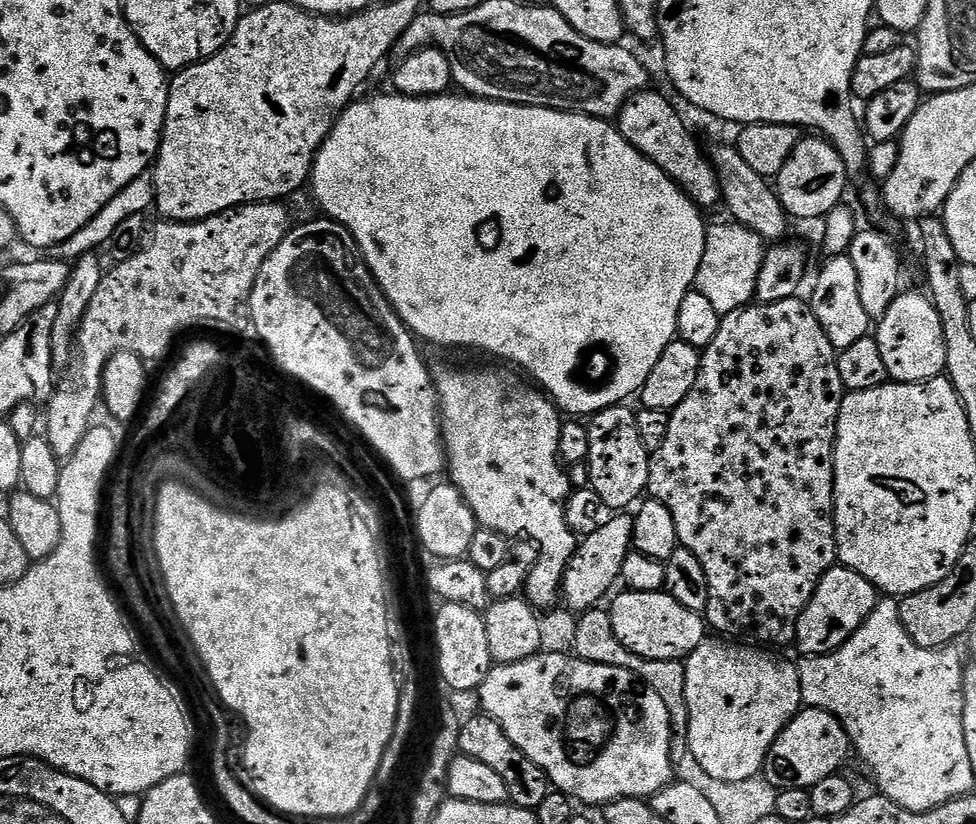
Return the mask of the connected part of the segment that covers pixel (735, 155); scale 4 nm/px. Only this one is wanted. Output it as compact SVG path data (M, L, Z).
M724 144L721 148L711 149L710 159L716 168L716 177L720 180L720 193L722 195L723 207L728 207L728 212L733 221L741 224L744 228L749 228L754 234L758 234L765 242L780 242L785 239L790 225L790 217L784 211L782 202L776 197L776 189L758 170L753 170L742 158L742 154L731 144Z

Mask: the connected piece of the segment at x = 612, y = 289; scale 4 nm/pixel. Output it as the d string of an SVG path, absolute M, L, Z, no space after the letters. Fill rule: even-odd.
M453 94L443 96L391 95L368 96L365 100L357 98L341 112L336 120L336 125L330 130L326 142L316 152L316 160L312 164L310 189L312 188L317 202L320 203L321 210L324 211L321 213L327 219L335 220L337 224L346 226L352 232L352 236L360 248L360 254L364 257L365 264L372 272L373 278L380 283L380 288L383 290L385 298L391 302L392 309L407 324L408 331L421 341L429 340L430 343L437 344L440 348L477 348L480 352L489 352L490 355L497 356L500 359L497 361L507 362L527 373L551 397L561 413L572 418L591 418L597 412L623 405L628 402L631 396L633 399L646 382L646 378L650 378L650 370L654 370L658 358L662 358L662 350L666 350L666 346L670 346L670 342L677 339L678 306L682 306L682 298L686 298L686 294L693 291L698 266L702 266L702 254L706 250L708 228L706 223L704 224L705 213L696 207L696 203L688 197L687 192L680 185L675 184L658 165L647 160L634 146L630 146L630 142L626 142L626 138L620 133L619 127L608 120L599 120L597 116L588 116L585 112L560 112L556 108L535 108L529 104L507 104L501 100L482 100L478 96L467 94L455 94L456 96L452 96ZM588 344L601 344L605 350L610 350L612 363L608 373L608 381L606 386L602 386L599 390L586 390L582 385L574 383L574 377L570 374L572 368L576 368L576 356L580 356L580 348L588 348Z

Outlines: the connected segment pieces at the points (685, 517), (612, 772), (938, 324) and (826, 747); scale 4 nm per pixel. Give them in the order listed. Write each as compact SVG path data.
M797 298L769 304L753 302L733 312L723 313L718 334L714 334L714 342L710 342L710 346L703 349L700 373L698 382L694 382L694 390L690 390L690 394L686 394L686 398L682 398L682 402L672 409L668 418L670 430L666 430L666 439L656 452L651 453L648 461L650 474L647 495L662 502L662 506L670 510L674 518L674 530L678 530L679 547L690 550L690 554L694 554L694 558L702 562L702 570L708 583L706 624L711 631L712 628L716 631L713 633L723 634L728 638L747 638L760 646L791 645L795 641L798 618L806 602L810 602L822 577L831 568L837 567L834 454L836 423L846 395L842 374L838 374L837 355L838 349L830 342L830 338L826 338L826 330L822 330L807 299Z
M541 650L522 662L493 666L478 690L478 697L484 707L483 715L500 723L506 738L548 775L549 785L557 792L565 792L573 801L603 806L616 800L650 798L673 783L672 727L662 698L630 670L586 662L567 651L548 651Z
M901 291L894 306L886 310L874 328L874 339L878 342L889 381L897 384L921 384L927 380L939 380L946 372L946 338L942 334L942 318L938 318L938 310L932 305L931 299L923 291L920 292Z
M801 707L794 719L778 734L764 759L763 780L777 790L781 788L812 788L822 778L841 771L844 759L850 756L850 737L844 724L834 714L821 708Z

